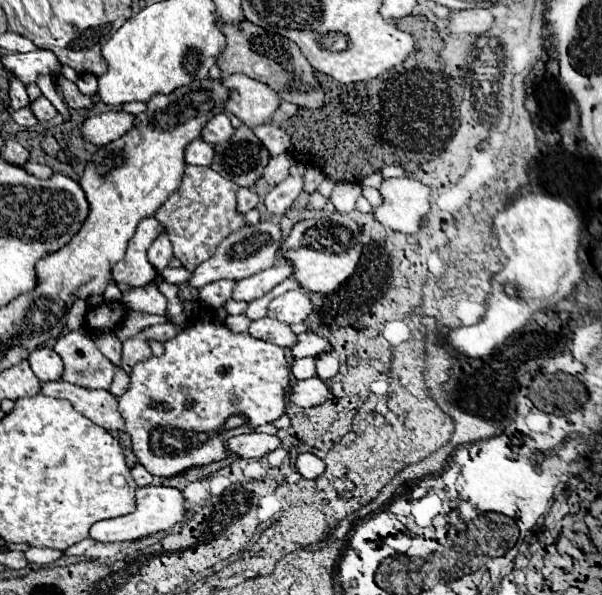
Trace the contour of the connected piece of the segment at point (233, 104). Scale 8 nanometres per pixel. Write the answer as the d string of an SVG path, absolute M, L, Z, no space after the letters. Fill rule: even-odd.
M244 74L224 76L222 82L232 92L230 100L226 102L226 110L238 116L250 128L270 122L282 102L268 84L252 80Z

